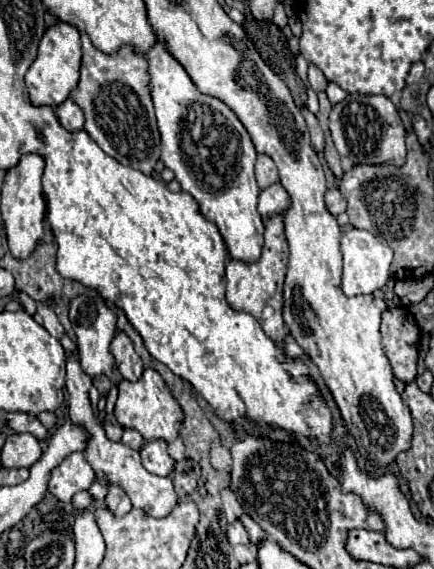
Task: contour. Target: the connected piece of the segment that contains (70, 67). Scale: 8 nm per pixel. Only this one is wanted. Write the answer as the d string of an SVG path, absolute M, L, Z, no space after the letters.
M57 21L41 37L37 57L25 75L25 83L27 83L27 91L31 95L31 101L35 105L51 105L51 107L61 105L69 97L69 93L77 87L79 65L81 65L79 29L69 23Z

